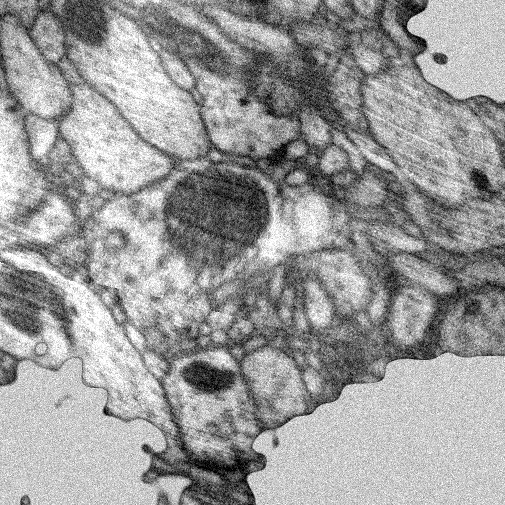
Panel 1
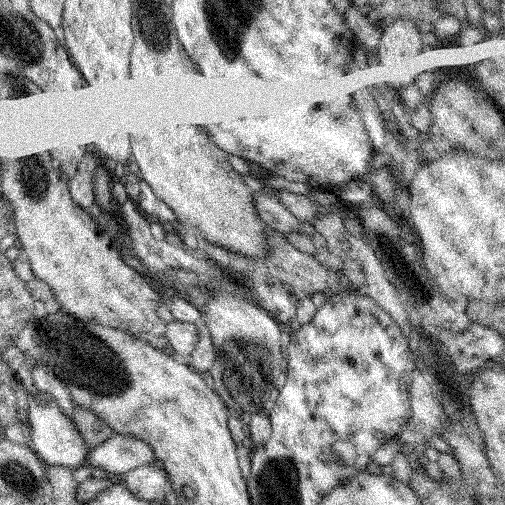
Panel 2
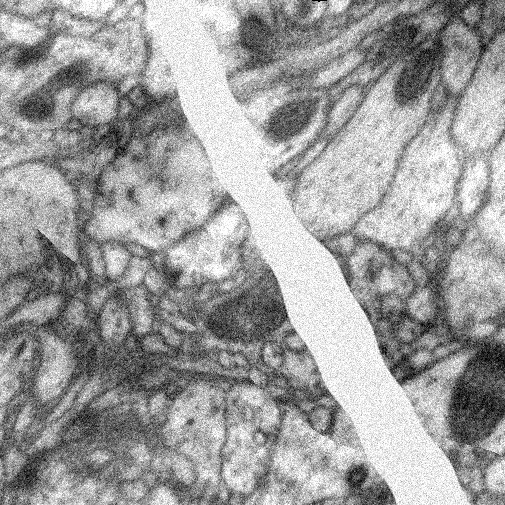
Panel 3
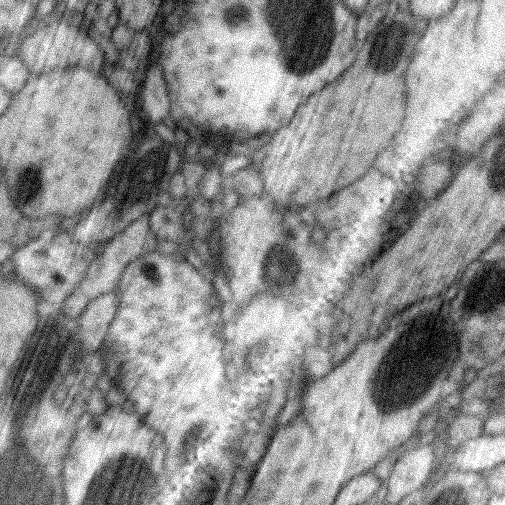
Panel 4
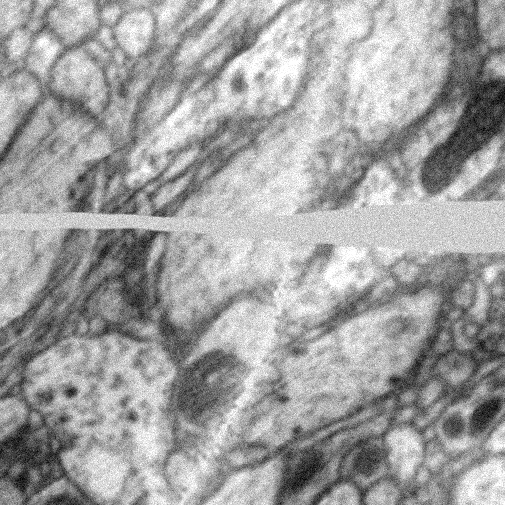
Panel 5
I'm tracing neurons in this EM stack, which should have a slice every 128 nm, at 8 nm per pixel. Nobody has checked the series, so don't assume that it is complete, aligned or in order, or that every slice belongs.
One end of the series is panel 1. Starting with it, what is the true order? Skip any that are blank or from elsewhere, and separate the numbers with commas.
1, 3, 4, 2, 5

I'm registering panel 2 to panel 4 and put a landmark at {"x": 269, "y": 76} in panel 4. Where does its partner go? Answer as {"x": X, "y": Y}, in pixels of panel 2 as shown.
{"x": 253, "y": 70}

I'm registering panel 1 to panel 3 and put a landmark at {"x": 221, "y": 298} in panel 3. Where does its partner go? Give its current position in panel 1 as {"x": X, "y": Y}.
{"x": 243, "y": 184}

